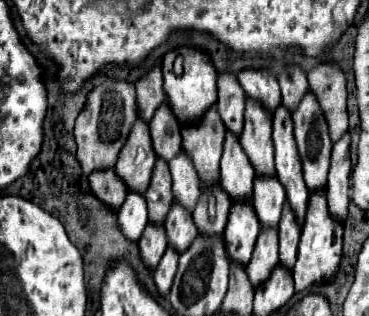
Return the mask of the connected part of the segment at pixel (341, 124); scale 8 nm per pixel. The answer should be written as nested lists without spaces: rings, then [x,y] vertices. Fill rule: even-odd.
[[[321,64],[309,72],[309,88],[317,96],[325,120],[329,124],[329,138],[337,142],[347,132],[347,88],[345,76],[339,68]]]

